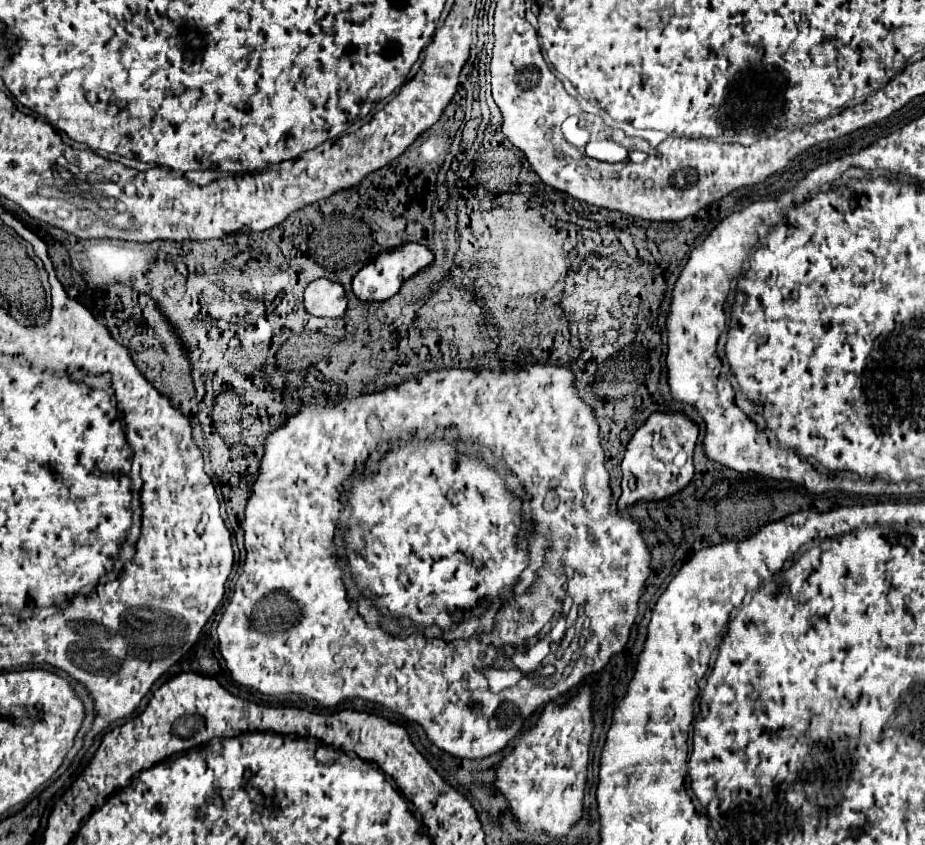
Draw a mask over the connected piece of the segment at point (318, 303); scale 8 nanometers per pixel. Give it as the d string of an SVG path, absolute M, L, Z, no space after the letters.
M327 278L313 280L305 288L305 308L313 316L339 318L347 310L345 288Z

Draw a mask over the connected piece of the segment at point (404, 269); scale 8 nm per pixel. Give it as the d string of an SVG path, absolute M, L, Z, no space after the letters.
M407 242L407 244L401 244L397 248L393 248L391 252L383 252L379 254L379 258L375 258L373 262L369 262L367 266L363 266L357 276L353 278L353 292L357 298L361 300L387 300L391 296L395 296L397 292L397 286L399 286L399 278L401 280L407 280L411 278L413 274L417 274L421 268L429 266L433 262L433 252L431 248L423 246L423 244L417 244L417 242Z

